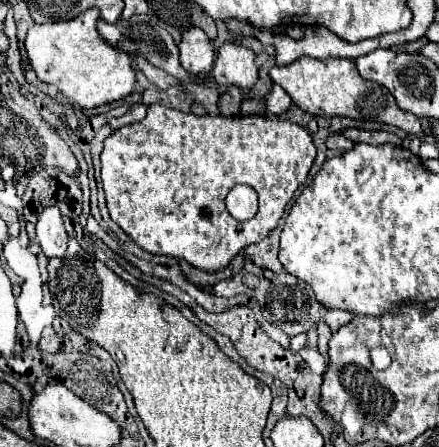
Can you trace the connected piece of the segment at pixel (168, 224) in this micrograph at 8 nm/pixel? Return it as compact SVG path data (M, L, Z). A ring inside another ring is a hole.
M149 105L143 121L125 125L105 139L101 153L101 179L109 215L131 241L147 253L185 259L193 267L211 271L229 265L241 249L261 241L279 223L285 205L305 181L313 161L315 145L311 135L291 121L261 115L197 117L163 105ZM239 183L253 187L259 195L259 211L245 223L235 221L225 207L227 193Z

